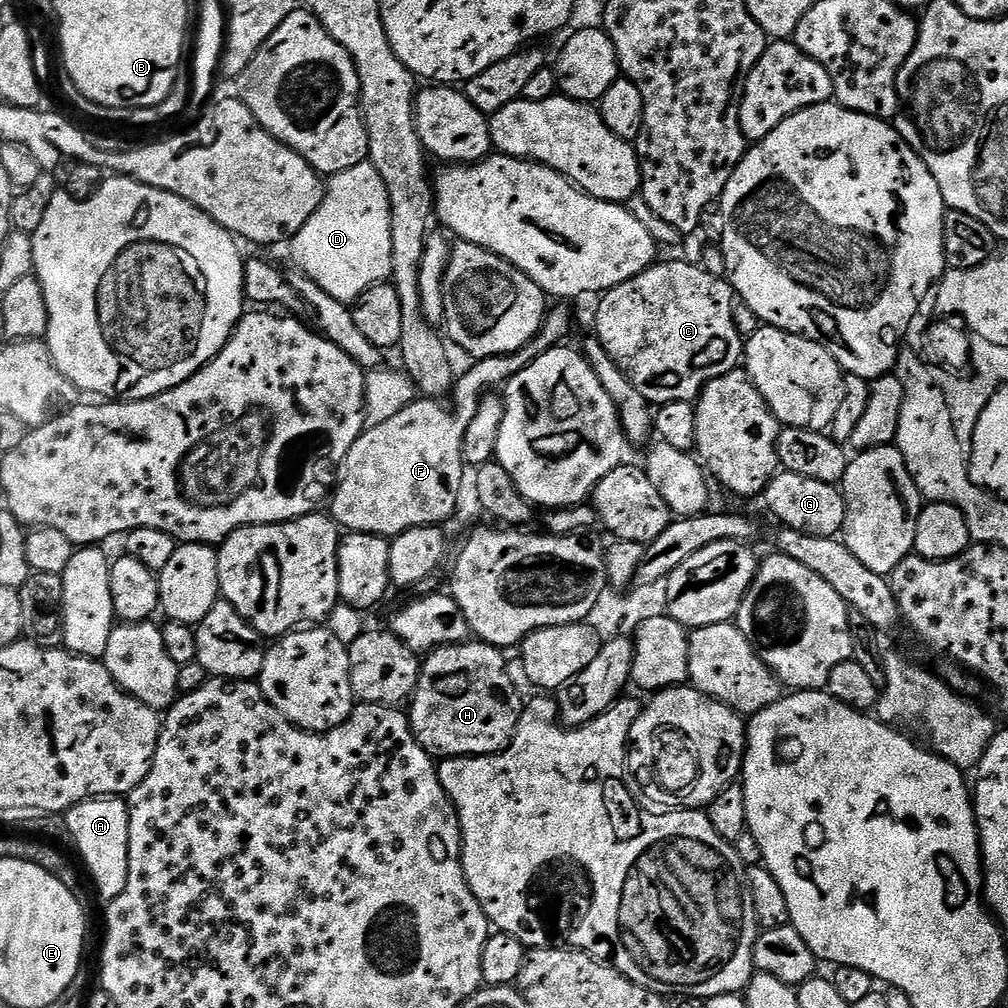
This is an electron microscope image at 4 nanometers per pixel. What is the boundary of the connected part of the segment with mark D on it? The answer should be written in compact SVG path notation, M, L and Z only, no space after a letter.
M370 162L327 177L324 197L306 226L290 241L297 269L314 278L326 294L352 306L357 298L392 274L390 198L382 174Z

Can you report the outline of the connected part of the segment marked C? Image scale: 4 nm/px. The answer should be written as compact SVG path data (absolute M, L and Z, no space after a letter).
M668 260L665 264L657 262L642 274L638 274L634 278L630 278L618 286L614 286L610 291L603 293L599 300L600 305L596 308L595 339L599 340L602 347L606 350L606 354L610 354L610 358L614 358L618 370L622 370L622 374L626 374L626 378L634 386L634 390L638 390L638 394L642 394L642 398L646 398L648 403L653 406L669 404L670 402L682 402L683 400L695 401L700 391L710 381L722 374L732 372L741 363L745 341L735 328L734 314L732 313L734 307L732 286L724 276L715 276L708 273L699 263L687 264L684 260Z

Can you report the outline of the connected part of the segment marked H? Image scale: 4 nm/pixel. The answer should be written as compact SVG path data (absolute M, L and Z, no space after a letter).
M465 642L434 648L423 657L420 681L410 697L410 723L416 740L429 756L490 756L511 744L520 721L522 699L512 685L504 656L492 644Z

